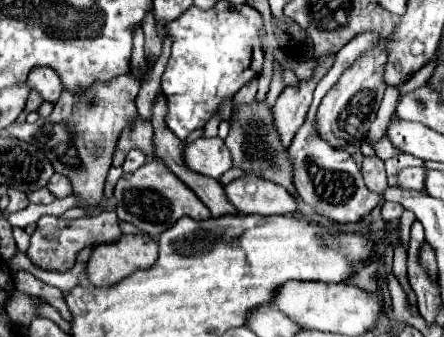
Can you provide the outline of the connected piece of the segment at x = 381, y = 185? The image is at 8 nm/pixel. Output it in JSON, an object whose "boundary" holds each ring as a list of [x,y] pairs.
{"boundary":[[[366,157],[362,163],[362,175],[366,181],[366,187],[372,193],[384,195],[384,191],[388,189],[388,179],[386,179],[386,169],[384,169],[384,161],[378,157]]]}

